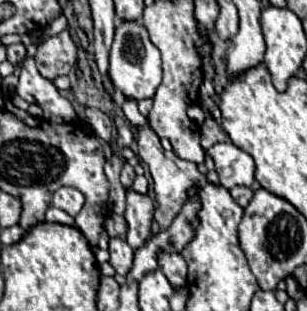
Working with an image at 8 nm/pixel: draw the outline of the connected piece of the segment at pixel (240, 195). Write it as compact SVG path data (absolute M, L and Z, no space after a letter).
M235 186L235 188L231 188L229 192L231 192L233 200L235 200L241 208L245 208L245 206L249 204L249 200L253 198L253 190L247 188L247 186Z

